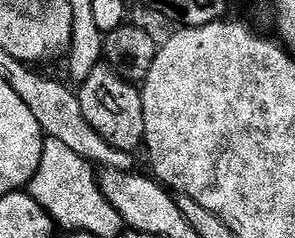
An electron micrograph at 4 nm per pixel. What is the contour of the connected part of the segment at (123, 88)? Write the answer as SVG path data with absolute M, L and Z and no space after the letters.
M107 65L95 67L90 73L90 77L86 77L86 81L79 84L78 87L82 117L86 117L86 121L90 121L92 128L97 131L98 137L106 137L106 141L110 141L110 145L114 145L114 149L135 152L144 141L144 118L142 117L140 92L141 88L137 84L127 83L114 68Z

